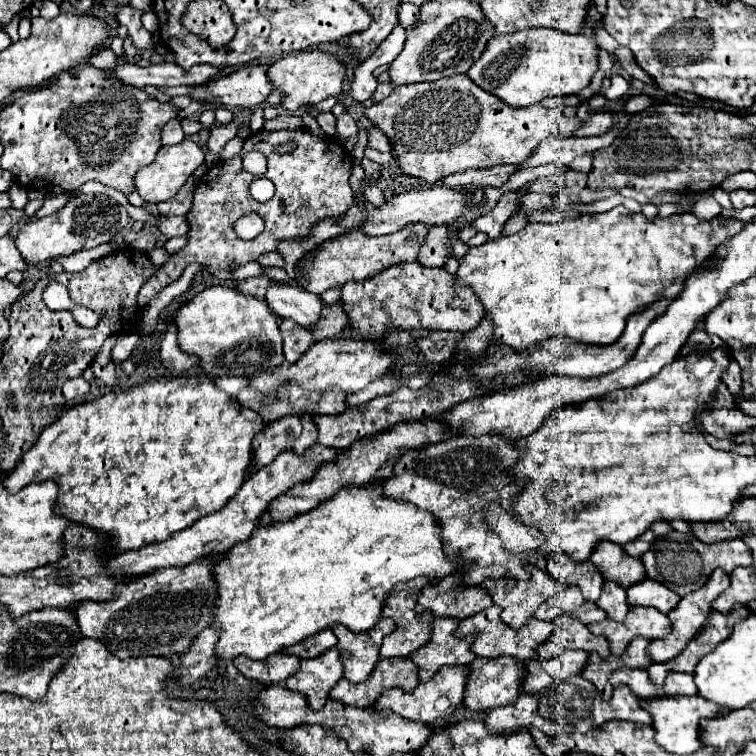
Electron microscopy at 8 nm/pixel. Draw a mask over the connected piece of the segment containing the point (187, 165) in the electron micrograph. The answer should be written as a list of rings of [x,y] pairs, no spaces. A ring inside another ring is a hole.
[[[184,139],[180,141],[178,145],[172,145],[172,147],[162,147],[158,153],[156,153],[156,159],[146,165],[144,169],[140,169],[136,173],[136,191],[140,193],[140,197],[146,201],[146,203],[160,203],[160,201],[168,201],[172,199],[178,189],[186,183],[186,179],[196,171],[198,165],[204,163],[204,151],[200,149],[200,145],[192,139]]]

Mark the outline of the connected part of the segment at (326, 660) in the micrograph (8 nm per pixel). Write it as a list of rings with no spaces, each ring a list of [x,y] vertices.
[[[334,647],[314,659],[304,659],[300,671],[294,677],[286,679],[286,687],[304,693],[310,707],[318,711],[326,705],[330,697],[330,689],[342,679],[342,673],[344,669],[342,669],[340,653],[338,647]]]

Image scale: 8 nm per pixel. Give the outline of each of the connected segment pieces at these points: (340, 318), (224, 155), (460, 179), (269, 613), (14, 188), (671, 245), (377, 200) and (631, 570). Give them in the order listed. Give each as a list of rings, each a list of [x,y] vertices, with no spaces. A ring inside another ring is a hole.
[[[340,301],[324,307],[324,313],[320,315],[320,329],[314,329],[314,339],[320,341],[322,337],[338,337],[348,327],[346,319],[348,319],[348,315],[342,309]]]
[[[234,137],[234,139],[230,139],[228,143],[226,143],[226,147],[220,151],[220,159],[222,161],[226,161],[226,159],[230,159],[232,155],[236,155],[240,149],[242,149],[242,143],[244,143],[244,139],[242,137]]]
[[[502,165],[502,167],[490,167],[490,169],[472,169],[472,171],[460,171],[456,175],[450,175],[442,181],[446,187],[460,187],[460,185],[472,185],[474,189],[480,187],[502,187],[512,173],[520,171],[520,165]]]
[[[374,481],[368,487],[344,487],[316,509],[298,515],[294,521],[258,527],[248,541],[236,543],[226,551],[226,561],[216,565],[218,603],[212,623],[222,629],[220,641],[216,643],[216,653],[222,659],[238,655],[264,659],[334,623],[342,623],[354,633],[368,631],[382,617],[384,603],[396,583],[420,575],[444,579],[456,571],[460,563],[444,553],[440,537],[442,525],[434,513],[414,503],[386,497],[384,485],[380,483],[382,481]]]
[[[13,183],[8,193],[11,200],[11,207],[22,210],[28,202],[27,189],[20,187],[17,183]]]
[[[620,205],[620,207],[614,207],[614,209],[606,211],[606,213],[598,213],[598,215],[592,215],[592,217],[584,215],[584,217],[566,217],[566,219],[562,219],[558,223],[530,223],[522,231],[518,231],[516,235],[498,237],[498,239],[486,241],[480,247],[472,247],[468,251],[468,255],[464,255],[464,259],[460,261],[460,269],[456,273],[456,279],[458,279],[458,285],[470,285],[474,289],[476,297],[482,301],[486,313],[492,315],[492,321],[494,321],[494,339],[492,341],[500,341],[504,345],[510,345],[512,349],[518,349],[518,351],[528,351],[530,347],[536,347],[540,341],[546,341],[550,337],[570,337],[570,339],[576,339],[580,343],[588,343],[588,345],[602,345],[602,343],[610,345],[612,341],[616,341],[620,337],[620,333],[626,327],[626,319],[630,315],[636,315],[642,309],[650,307],[652,303],[660,301],[664,289],[668,285],[672,285],[674,279],[684,277],[684,275],[692,273],[694,269],[698,269],[720,243],[732,239],[744,227],[746,227],[744,221],[738,221],[738,219],[732,219],[732,217],[716,215],[710,221],[702,221],[694,213],[656,217],[654,221],[650,221],[642,213],[630,213],[630,211],[626,211]]]
[[[376,185],[366,187],[364,197],[366,197],[366,201],[368,201],[370,205],[376,205],[376,207],[382,207],[382,205],[384,205],[384,195],[382,195],[382,191],[380,191]]]
[[[600,541],[592,551],[590,561],[604,571],[604,577],[612,577],[612,581],[620,581],[620,585],[630,587],[646,579],[644,565],[640,559],[628,555],[620,545],[612,541]]]

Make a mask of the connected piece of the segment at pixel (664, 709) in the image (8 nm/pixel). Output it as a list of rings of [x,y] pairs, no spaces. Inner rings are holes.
[[[694,695],[694,697],[662,697],[660,701],[642,701],[642,707],[646,711],[652,713],[654,723],[652,727],[656,729],[656,741],[662,749],[670,751],[670,753],[680,753],[680,755],[688,755],[698,751],[700,747],[704,747],[702,743],[702,727],[700,727],[700,719],[704,717],[712,717],[714,715],[714,707],[718,707],[716,703]]]

